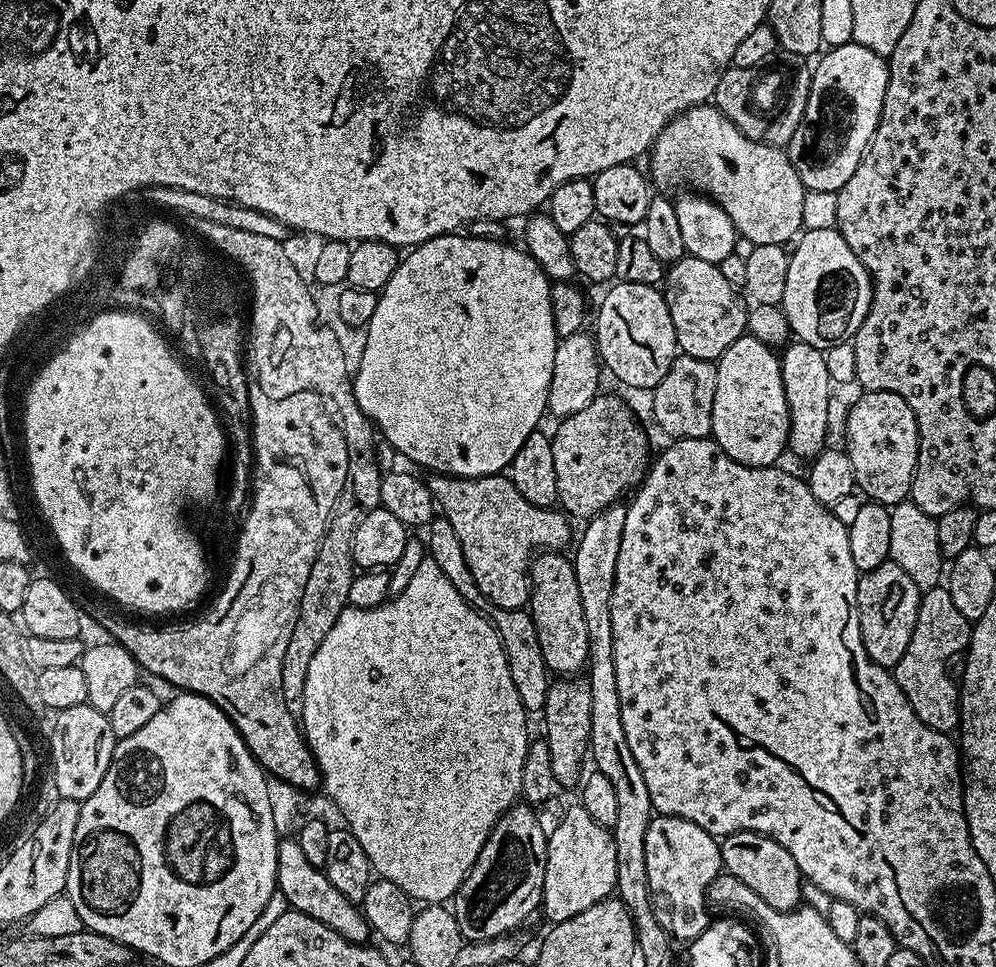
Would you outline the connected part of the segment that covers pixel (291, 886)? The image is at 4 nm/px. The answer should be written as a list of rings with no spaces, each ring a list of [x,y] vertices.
[[[294,838],[280,840],[278,846],[278,870],[276,871],[276,887],[286,898],[289,909],[294,912],[305,912],[310,918],[322,922],[322,926],[330,926],[334,934],[342,934],[355,944],[368,944],[370,929],[368,920],[358,904],[346,898],[341,890],[338,890],[324,868],[310,866],[306,854],[302,854],[302,846]]]

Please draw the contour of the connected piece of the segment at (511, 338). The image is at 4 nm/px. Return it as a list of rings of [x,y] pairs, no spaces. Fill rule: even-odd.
[[[449,234],[435,236],[415,245],[407,253],[409,256],[405,255],[401,259],[400,265],[394,270],[394,278],[390,278],[390,282],[386,282],[386,286],[378,294],[380,301],[363,337],[364,349],[352,376],[354,398],[378,429],[379,435],[388,439],[389,446],[397,448],[406,459],[429,468],[429,473],[469,478],[503,473],[511,465],[514,454],[518,454],[522,442],[526,442],[531,432],[541,427],[540,419],[548,412],[550,374],[554,374],[554,350],[558,343],[554,314],[550,306],[552,284],[542,266],[538,266],[538,262],[528,251],[508,243],[504,240],[488,240],[485,236]]]

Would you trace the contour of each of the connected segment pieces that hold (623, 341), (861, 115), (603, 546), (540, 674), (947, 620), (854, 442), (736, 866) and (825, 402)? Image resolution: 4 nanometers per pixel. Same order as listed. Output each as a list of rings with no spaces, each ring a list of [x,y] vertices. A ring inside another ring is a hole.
[[[616,282],[612,286],[596,312],[594,339],[600,363],[628,388],[656,388],[678,355],[665,293],[659,287],[638,282]]]
[[[851,42],[829,47],[816,62],[812,68],[806,114],[802,114],[802,122],[798,130],[794,130],[794,138],[790,138],[786,151],[788,161],[794,166],[807,191],[826,190],[837,193],[842,186],[846,186],[846,182],[850,182],[850,174],[858,170],[858,162],[862,162],[864,151],[874,138],[874,130],[882,114],[882,102],[886,98],[888,61],[885,57],[874,54],[874,50],[866,50],[866,46]]]
[[[617,502],[606,506],[598,514],[587,517],[584,533],[575,541],[576,553],[570,559],[574,566],[574,578],[578,578],[578,595],[582,598],[582,614],[586,618],[586,634],[588,635],[588,662],[586,679],[590,686],[590,742],[588,750],[595,771],[606,774],[606,779],[614,786],[614,802],[618,805],[618,819],[610,830],[614,838],[614,855],[618,865],[615,895],[626,906],[636,926],[639,946],[658,946],[669,943],[670,937],[664,927],[654,918],[652,913],[652,895],[646,878],[646,830],[654,815],[650,793],[646,790],[646,782],[642,779],[642,770],[638,770],[638,762],[634,762],[634,754],[630,754],[630,746],[626,742],[626,730],[622,730],[622,701],[618,698],[618,677],[614,674],[614,626],[610,622],[610,606],[614,594],[614,578],[618,570],[618,550],[622,550],[622,529],[626,527],[628,505]]]
[[[443,518],[433,519],[430,525],[432,533],[426,536],[426,552],[434,562],[438,562],[441,576],[450,578],[454,590],[462,594],[465,605],[476,609],[496,628],[504,653],[510,666],[510,678],[514,678],[514,690],[518,690],[518,698],[522,702],[525,712],[529,714],[543,713],[546,702],[546,690],[550,683],[550,673],[546,662],[542,658],[542,646],[538,646],[538,630],[534,626],[531,615],[518,608],[499,608],[487,600],[478,590],[478,582],[474,582],[474,574],[470,574],[470,566],[466,566],[466,558],[462,554],[462,545],[450,526],[450,522]]]
[[[947,587],[929,588],[921,595],[918,606],[918,622],[914,622],[914,634],[910,634],[910,646],[902,654],[894,669],[896,686],[918,714],[921,725],[933,728],[938,734],[955,733],[960,726],[960,702],[958,684],[948,673],[948,660],[963,653],[972,638],[972,624],[954,606]]]
[[[864,392],[858,398],[858,402],[854,402],[854,406],[847,409],[846,415],[848,415],[846,451],[850,458],[850,466],[854,466],[856,488],[869,501],[877,504],[895,506],[905,503],[912,491],[912,479],[920,449],[920,435],[914,418],[914,410],[910,410],[910,406],[906,406],[906,402],[893,392]]]
[[[735,832],[719,841],[722,868],[727,875],[738,878],[742,886],[750,886],[762,902],[774,906],[779,912],[791,912],[801,903],[800,884],[802,877],[798,870],[798,862],[790,858],[790,850],[786,846],[778,846],[774,838],[763,836],[757,832]]]
[[[791,341],[791,345],[780,354],[783,390],[786,391],[788,410],[788,448],[790,452],[810,460],[823,451],[827,443],[828,422],[831,407],[832,383],[826,368],[824,352],[809,343]]]

